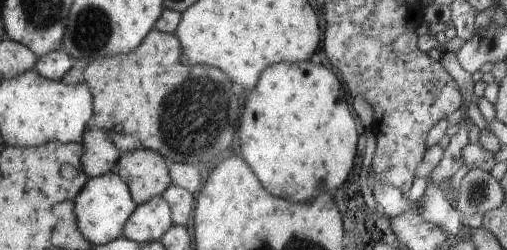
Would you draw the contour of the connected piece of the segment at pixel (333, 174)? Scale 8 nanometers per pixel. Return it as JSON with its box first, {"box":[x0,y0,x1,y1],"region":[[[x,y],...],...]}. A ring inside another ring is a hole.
{"box":[237,64,357,202],"region":[[[323,64],[273,65],[249,93],[237,125],[240,155],[271,195],[303,202],[325,187],[341,185],[357,155],[357,116],[345,99],[345,89]]]}

